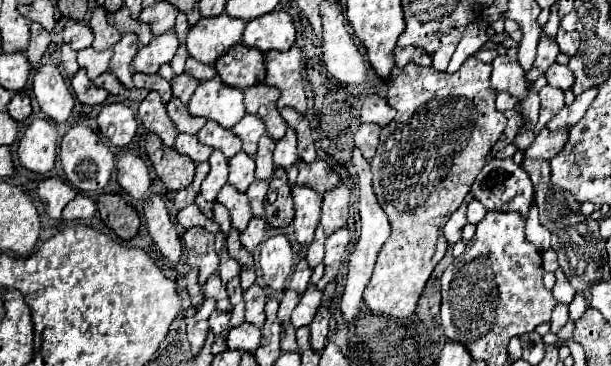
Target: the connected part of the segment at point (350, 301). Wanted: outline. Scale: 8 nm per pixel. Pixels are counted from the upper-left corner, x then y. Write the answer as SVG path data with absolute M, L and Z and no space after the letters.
M357 146L351 148L353 154L353 166L357 170L357 178L359 178L359 220L361 220L361 234L355 242L355 250L349 256L349 272L347 272L347 286L341 298L341 312L345 316L345 320L353 320L359 316L359 308L361 308L361 298L363 298L363 288L369 282L369 276L373 272L373 264L377 258L377 252L381 250L381 244L389 238L389 222L387 222L387 214L383 212L383 208L379 206L373 188L371 188L371 170L369 170L369 160L363 158L361 150Z

